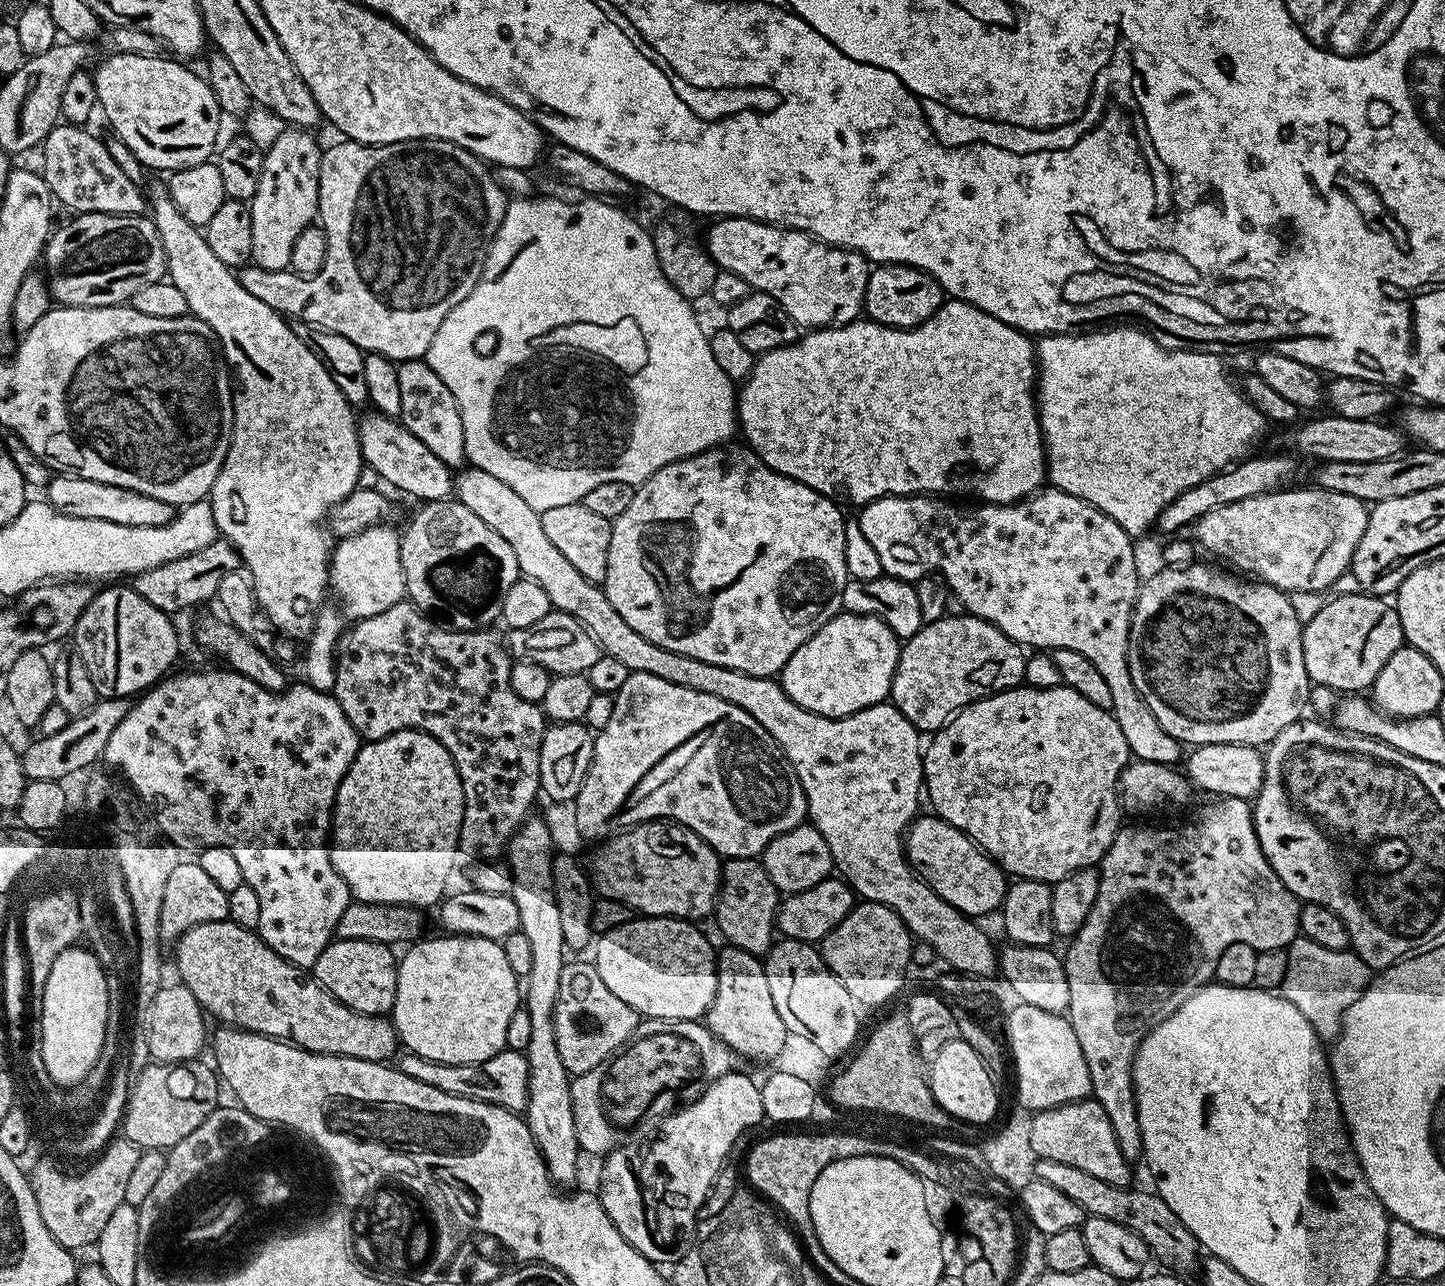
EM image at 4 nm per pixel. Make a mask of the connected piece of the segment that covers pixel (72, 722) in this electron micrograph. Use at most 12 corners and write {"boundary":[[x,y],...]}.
{"boundary":[[100,698],[22,752],[28,780],[91,769],[129,701]]}

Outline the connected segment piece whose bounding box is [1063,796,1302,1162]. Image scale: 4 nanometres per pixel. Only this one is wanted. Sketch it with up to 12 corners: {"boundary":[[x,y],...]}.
{"boundary":[[1252,804],[1121,827],[1063,957],[1091,1099],[1144,1155],[1132,1063],[1301,901]]}

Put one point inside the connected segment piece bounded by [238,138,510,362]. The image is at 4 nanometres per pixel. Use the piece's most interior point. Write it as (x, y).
(408, 225)

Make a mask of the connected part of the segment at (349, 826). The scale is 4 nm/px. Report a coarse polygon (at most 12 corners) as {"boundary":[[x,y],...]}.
{"boundary":[[438,738],[361,743],[328,853],[353,901],[432,910],[464,795]]}

